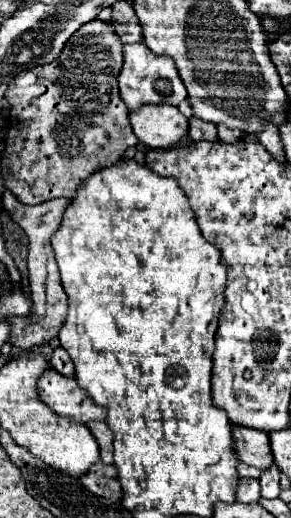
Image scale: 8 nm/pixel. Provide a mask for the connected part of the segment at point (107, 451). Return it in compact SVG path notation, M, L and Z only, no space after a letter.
M90 421L88 423L92 435L96 437L98 445L100 445L100 457L104 463L112 463L110 455L112 455L112 441L114 441L114 435L112 435L112 429L106 425L106 423L100 423L100 421Z

